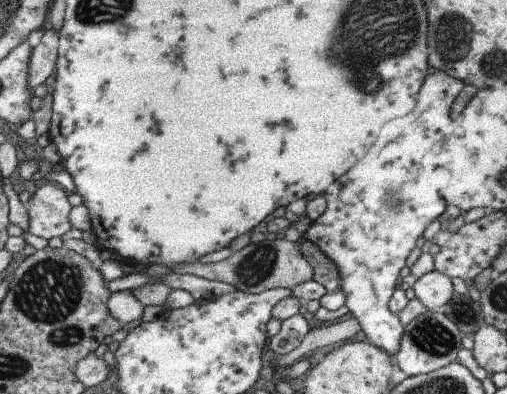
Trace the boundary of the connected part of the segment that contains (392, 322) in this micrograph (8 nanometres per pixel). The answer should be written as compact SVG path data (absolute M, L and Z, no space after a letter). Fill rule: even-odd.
M431 70L419 88L413 111L403 119L389 121L377 135L377 145L329 186L325 193L329 203L325 213L303 233L337 266L344 305L365 334L366 341L385 350L391 359L399 347L403 329L398 317L388 310L399 271L415 247L415 240L448 204L453 205L439 197L433 187L439 159L433 147L443 139L439 131L449 123L451 103L463 85L441 70Z

